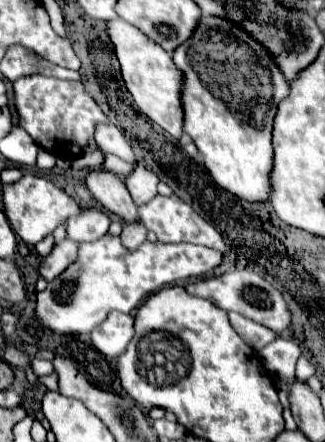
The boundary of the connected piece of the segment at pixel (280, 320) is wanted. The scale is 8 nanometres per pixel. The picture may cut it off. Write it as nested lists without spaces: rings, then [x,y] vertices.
[[[232,271],[224,273],[220,277],[198,281],[192,285],[184,285],[184,289],[194,297],[204,297],[218,305],[224,311],[236,311],[244,317],[250,317],[252,321],[258,321],[260,325],[266,325],[268,329],[274,329],[276,333],[284,331],[290,325],[290,309],[286,309],[286,301],[282,301],[282,295],[258,273],[252,271]]]

